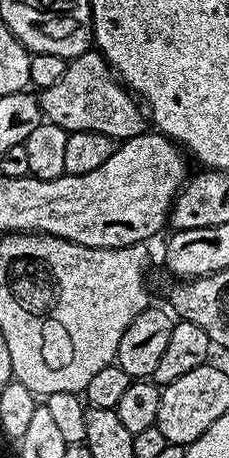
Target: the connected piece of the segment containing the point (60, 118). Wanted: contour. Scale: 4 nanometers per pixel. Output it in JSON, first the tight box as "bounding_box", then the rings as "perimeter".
{"bounding_box":[39,52,145,140],"perimeter":[[[88,52],[70,59],[65,76],[61,76],[53,88],[39,94],[39,103],[44,119],[68,132],[101,132],[105,136],[126,140],[135,138],[145,130],[145,114],[140,103],[113,73],[107,59],[98,52]]]}

